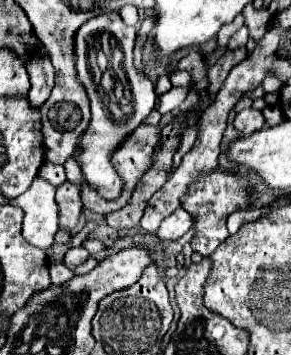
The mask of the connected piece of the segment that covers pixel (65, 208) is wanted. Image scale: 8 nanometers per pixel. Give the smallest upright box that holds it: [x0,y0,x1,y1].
[56,183,82,229]

